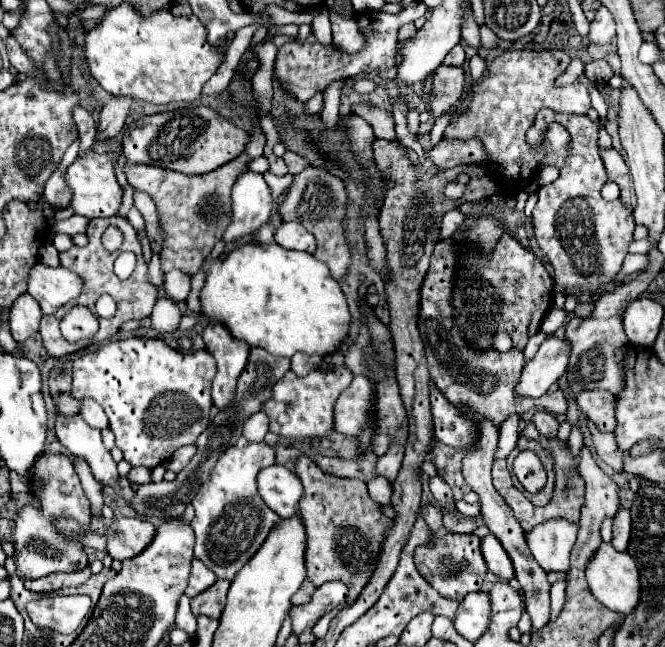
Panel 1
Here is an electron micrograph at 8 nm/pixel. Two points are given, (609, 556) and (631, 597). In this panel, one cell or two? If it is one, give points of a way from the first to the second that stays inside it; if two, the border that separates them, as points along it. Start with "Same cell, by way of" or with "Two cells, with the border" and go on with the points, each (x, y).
Same cell, by way of (616, 577)

